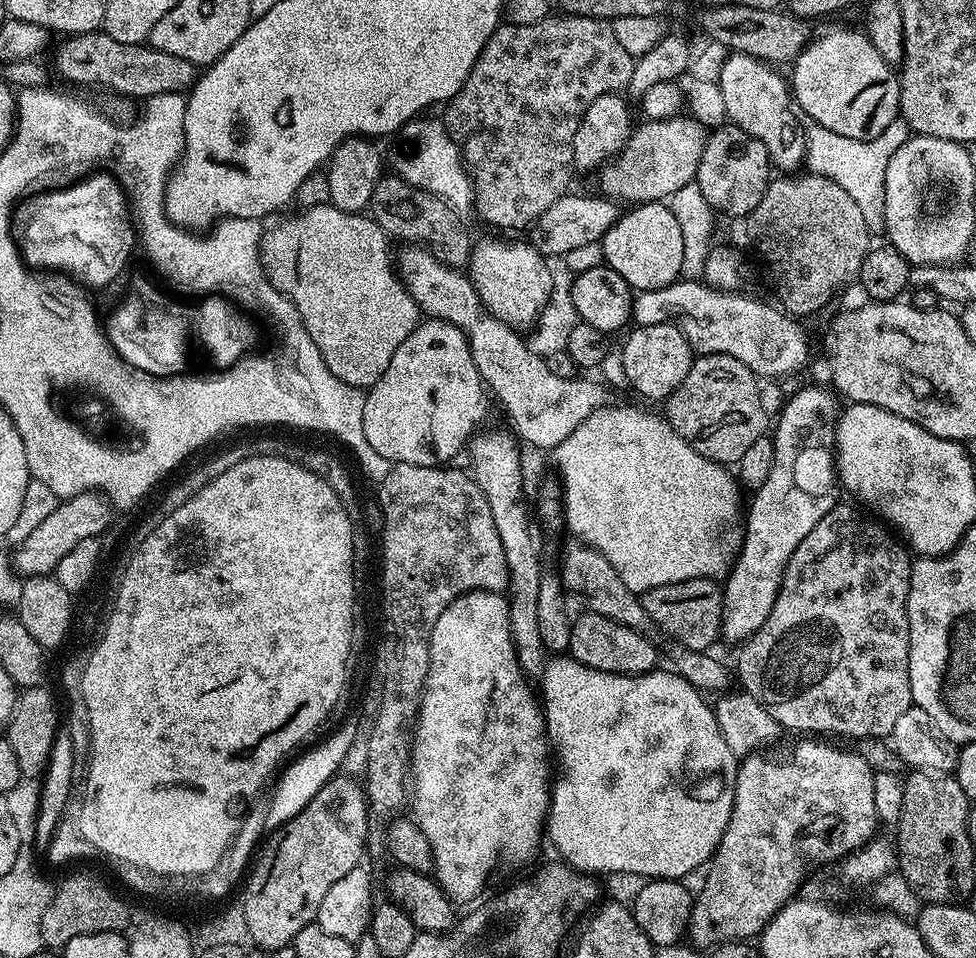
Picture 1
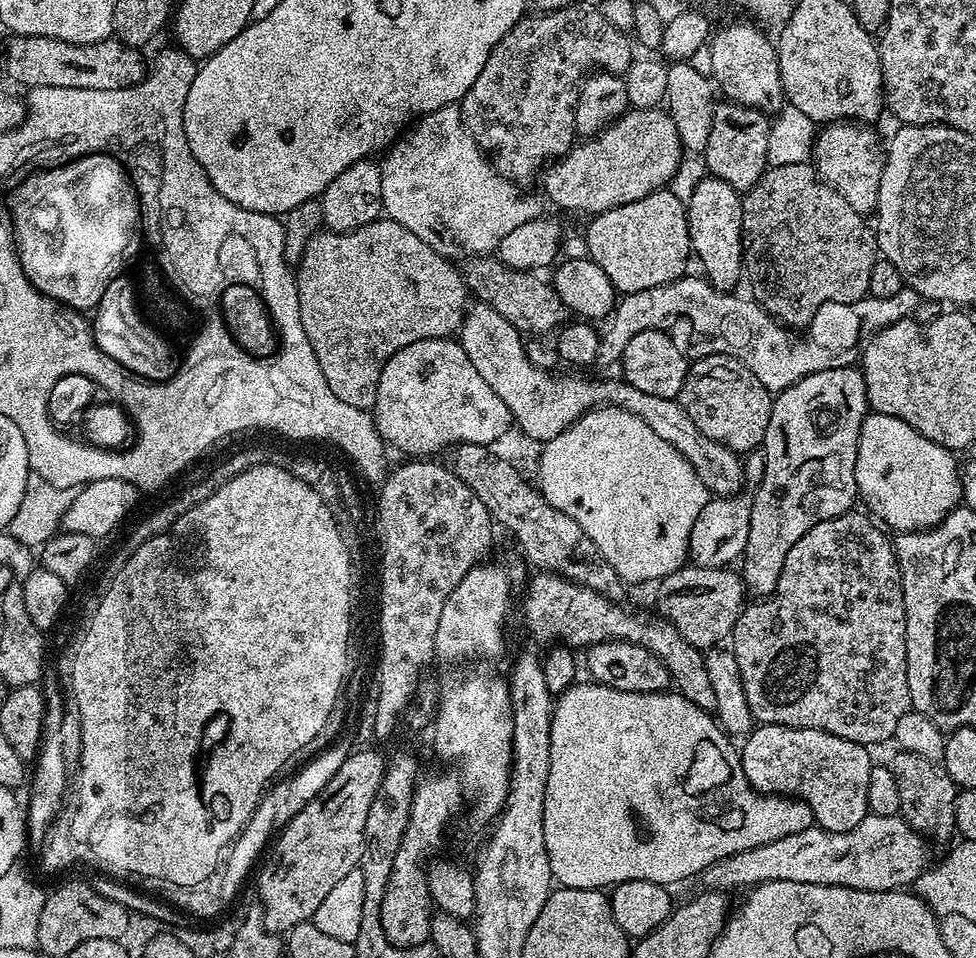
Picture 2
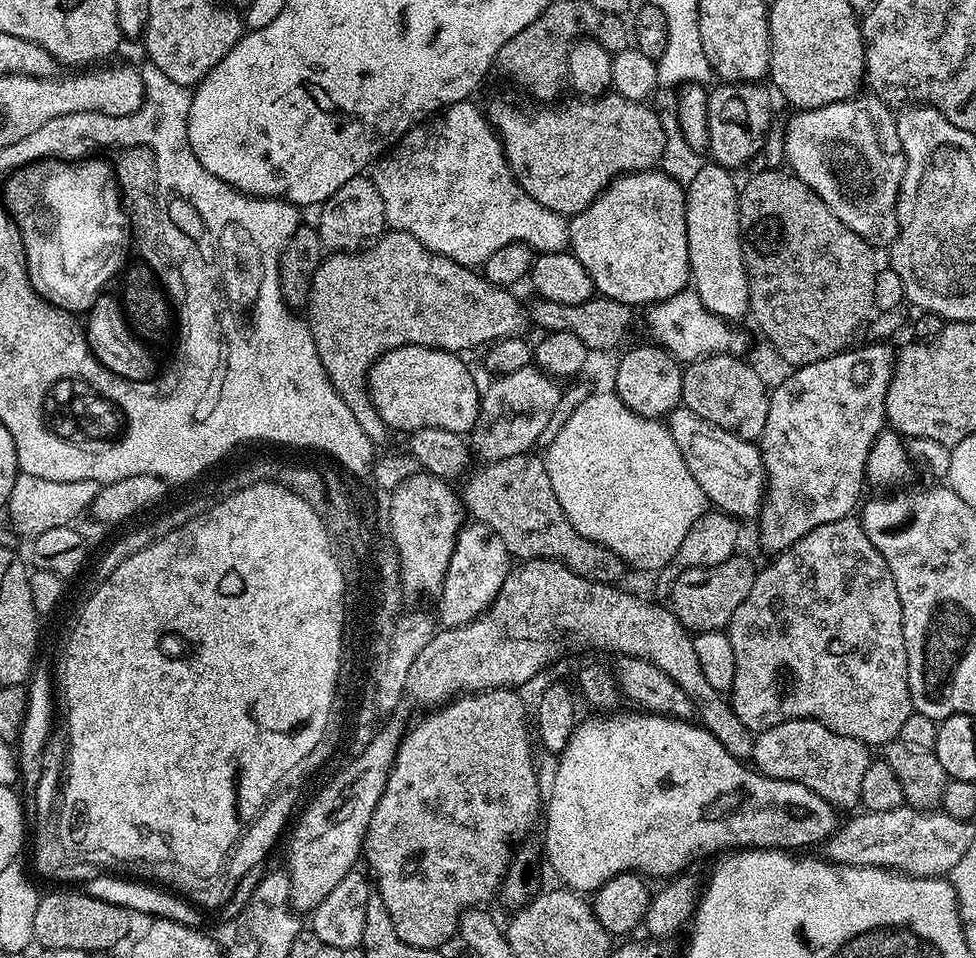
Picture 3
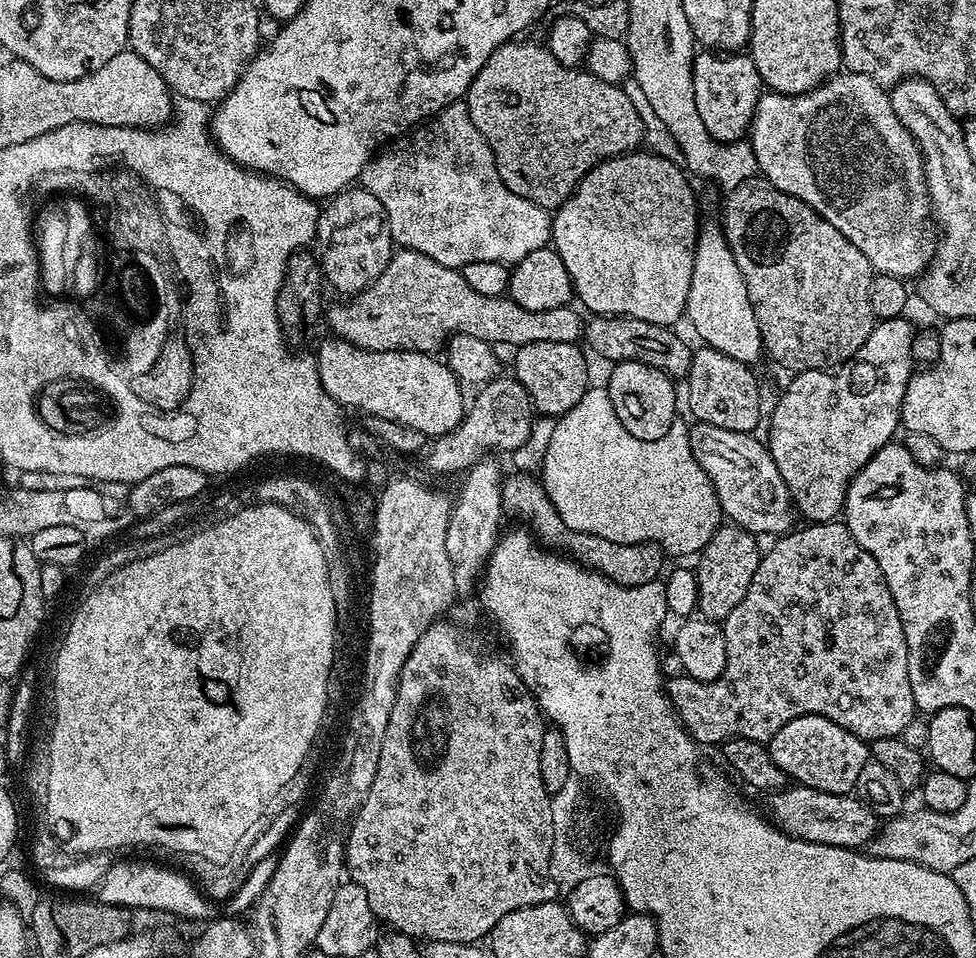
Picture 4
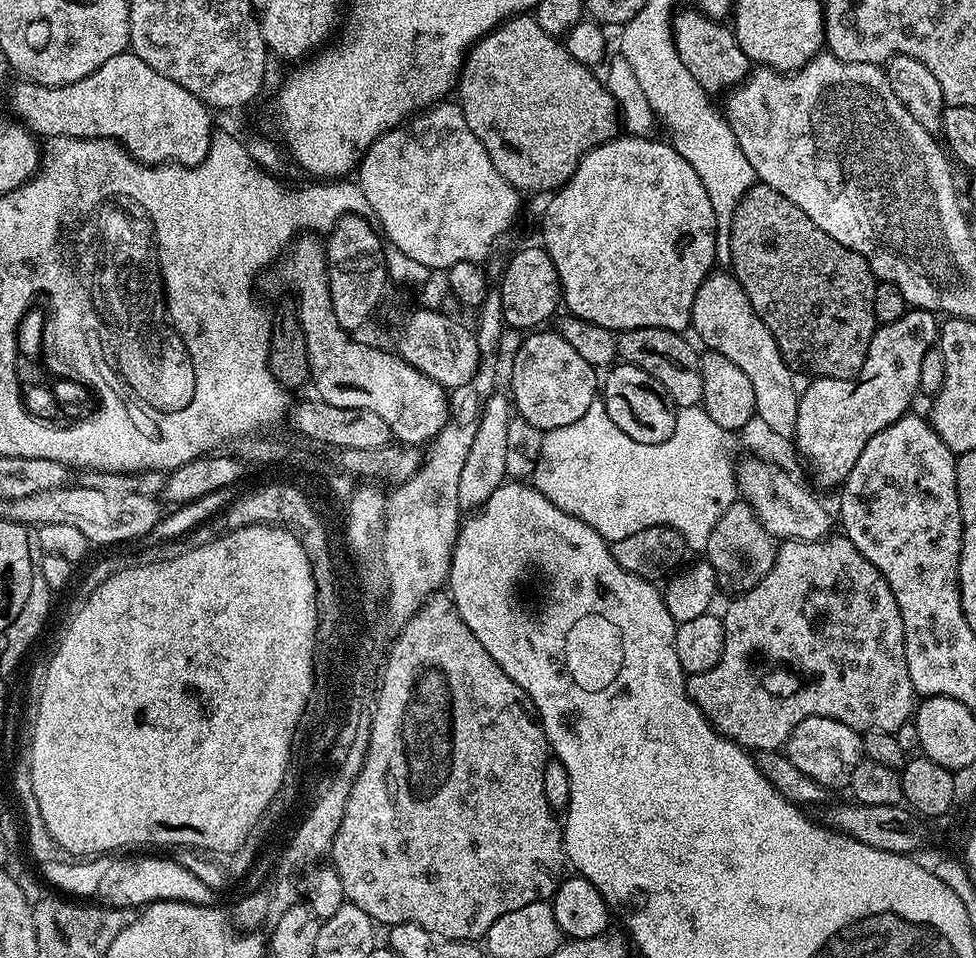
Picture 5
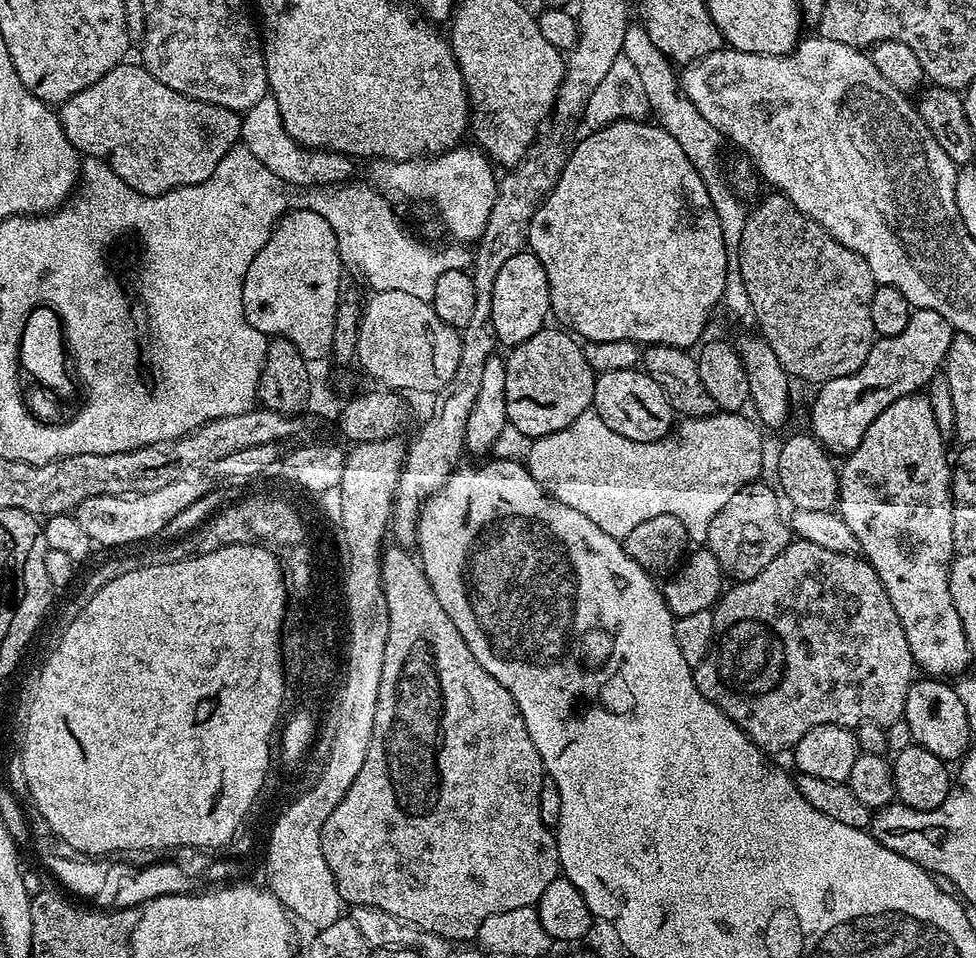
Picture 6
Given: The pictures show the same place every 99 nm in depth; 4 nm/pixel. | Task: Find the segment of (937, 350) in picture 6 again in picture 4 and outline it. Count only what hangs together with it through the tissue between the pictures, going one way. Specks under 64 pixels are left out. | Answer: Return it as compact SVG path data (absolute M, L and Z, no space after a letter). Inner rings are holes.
M907 319L899 320L882 320L873 327L870 338L865 342L864 347L860 349L858 358L843 365L839 370L806 370L805 372L797 372L791 377L792 381L784 388L784 393L776 400L776 405L770 408L772 422L769 426L766 443L770 454L774 458L774 462L778 466L778 470L782 474L782 478L786 482L786 486L792 495L792 507L797 513L800 512L805 516L805 521L813 524L823 524L826 520L836 520L844 511L844 499L848 493L850 482L863 470L866 462L870 462L870 458L882 446L893 443L896 428L901 427L900 407L902 406L902 398L906 394L906 386L910 382L910 378L914 375L914 361L911 356L911 340L914 333L913 326L907 324Z

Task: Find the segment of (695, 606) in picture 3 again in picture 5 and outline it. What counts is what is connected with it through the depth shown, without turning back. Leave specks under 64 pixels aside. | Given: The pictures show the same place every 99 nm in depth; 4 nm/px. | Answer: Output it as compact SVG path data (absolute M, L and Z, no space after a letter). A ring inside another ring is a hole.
M737 502L718 518L718 526L710 530L710 542L706 549L706 559L714 568L716 583L731 594L739 594L758 586L762 578L774 566L778 541L762 526L760 519L743 502Z

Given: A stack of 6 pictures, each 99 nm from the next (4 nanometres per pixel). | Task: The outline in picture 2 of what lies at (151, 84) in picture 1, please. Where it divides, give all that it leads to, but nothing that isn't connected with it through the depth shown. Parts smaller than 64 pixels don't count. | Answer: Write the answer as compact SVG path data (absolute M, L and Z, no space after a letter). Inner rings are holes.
M13 35L11 39L4 52L4 68L10 79L28 88L62 86L74 90L122 90L142 83L150 71L143 51L122 43L119 38L93 44L75 44L45 36Z

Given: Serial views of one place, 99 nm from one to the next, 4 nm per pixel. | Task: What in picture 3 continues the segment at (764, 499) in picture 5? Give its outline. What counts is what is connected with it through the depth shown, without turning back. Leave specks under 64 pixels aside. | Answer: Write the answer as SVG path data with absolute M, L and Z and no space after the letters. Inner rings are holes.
M677 406L666 423L690 474L694 474L694 482L702 486L702 494L706 494L709 505L733 518L759 517L766 487L764 458L759 447L751 440L743 440L706 422L706 418L698 418L694 410L683 406Z

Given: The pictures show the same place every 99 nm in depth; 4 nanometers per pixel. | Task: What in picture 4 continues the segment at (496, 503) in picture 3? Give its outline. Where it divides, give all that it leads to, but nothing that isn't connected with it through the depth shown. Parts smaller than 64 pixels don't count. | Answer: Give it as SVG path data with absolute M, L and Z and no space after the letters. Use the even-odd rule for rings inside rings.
M514 472L513 475L503 481L502 484L502 506L508 513L516 514L526 520L532 520L531 529L533 535L545 546L553 550L557 550L567 555L572 556L573 559L579 561L585 568L592 568L594 571L603 574L604 577L610 578L616 585L626 586L627 588L634 588L638 585L644 585L657 579L661 574L659 573L666 556L660 545L656 543L616 543L611 542L608 538L601 538L598 535L586 534L585 532L578 532L570 530L566 526L566 522L562 521L562 516L558 514L558 510L550 502L550 498L545 492L543 483L531 473Z

